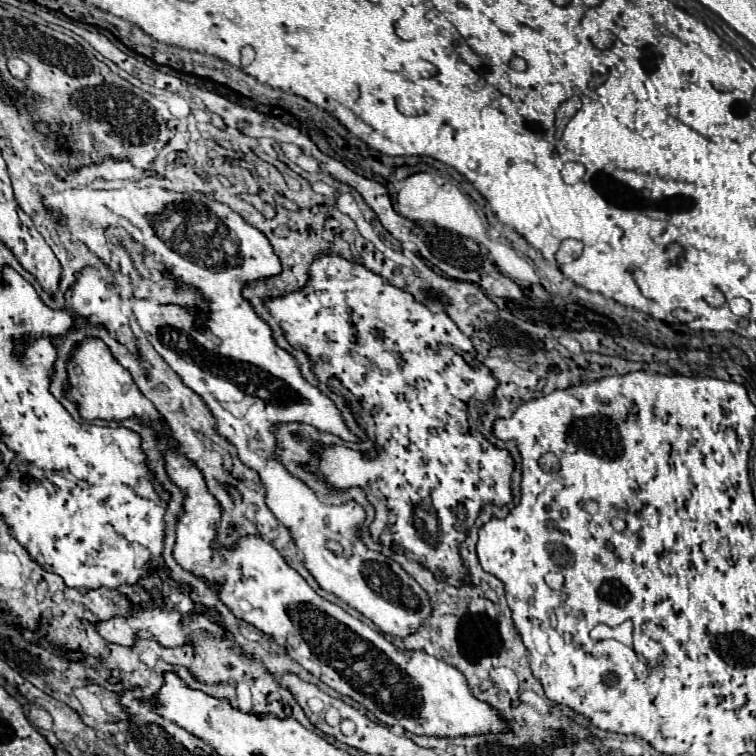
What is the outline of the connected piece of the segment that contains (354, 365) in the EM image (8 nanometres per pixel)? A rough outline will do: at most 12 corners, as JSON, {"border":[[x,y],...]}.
{"border":[[320,254],[266,298],[374,456],[372,540],[468,586],[460,544],[512,502],[482,436],[498,380],[446,312]]}

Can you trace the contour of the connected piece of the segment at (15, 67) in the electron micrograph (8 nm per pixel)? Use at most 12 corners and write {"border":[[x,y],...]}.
{"border":[[20,58],[8,60],[12,76],[24,80],[28,76],[28,64]]}

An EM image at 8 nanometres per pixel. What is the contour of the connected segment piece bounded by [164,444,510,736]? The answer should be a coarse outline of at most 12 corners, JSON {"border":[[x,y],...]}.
{"border":[[172,444],[172,556],[238,620],[386,726],[510,726],[454,666],[320,598]]}

